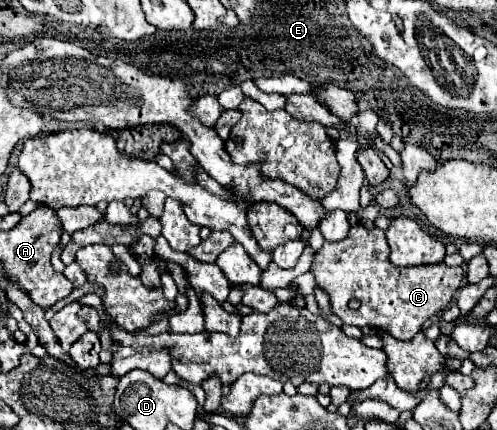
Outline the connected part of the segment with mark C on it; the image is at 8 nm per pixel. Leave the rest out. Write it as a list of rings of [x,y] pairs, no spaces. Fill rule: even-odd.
[[[358,224],[358,226],[350,228],[350,232],[344,240],[324,242],[324,246],[314,254],[310,272],[316,278],[316,286],[328,294],[332,312],[338,318],[342,318],[344,324],[352,324],[358,328],[364,328],[364,326],[384,328],[398,340],[410,340],[412,336],[416,336],[420,332],[422,324],[428,318],[442,312],[450,304],[452,296],[462,286],[464,270],[462,270],[462,266],[446,266],[446,264],[432,264],[432,266],[422,266],[422,268],[398,268],[398,266],[390,264],[388,254],[390,254],[390,248],[386,244],[384,232],[376,226],[372,230],[368,230],[362,224]],[[354,298],[360,300],[360,310],[348,308],[348,302]]]

